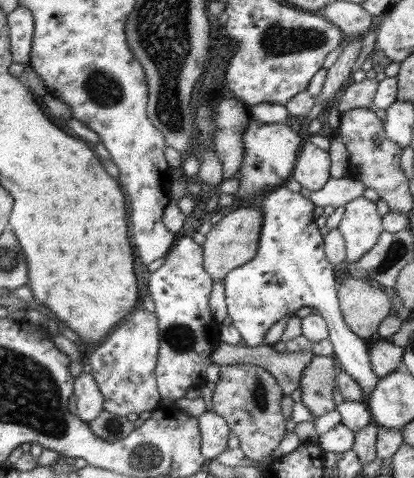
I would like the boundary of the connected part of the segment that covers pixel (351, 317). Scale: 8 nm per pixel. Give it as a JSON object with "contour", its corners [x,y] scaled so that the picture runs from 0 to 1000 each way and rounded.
{"contour":[[[826,573],[829,588],[816,600],[816,626],[824,657],[843,688],[857,701],[884,711],[913,695],[925,667],[932,667],[949,651],[944,609],[920,603],[903,592],[891,592],[882,582]]]}

